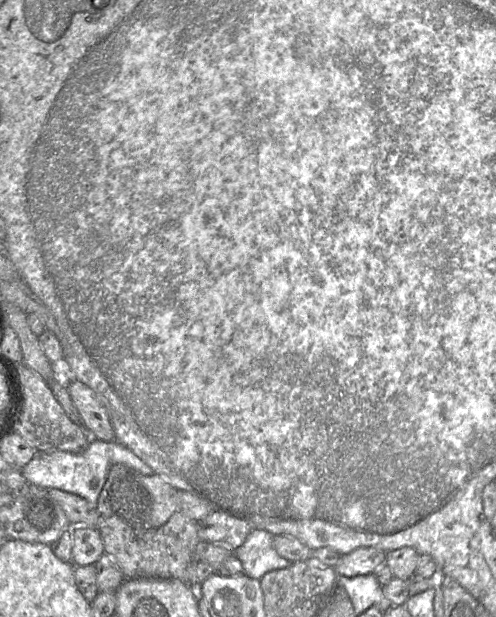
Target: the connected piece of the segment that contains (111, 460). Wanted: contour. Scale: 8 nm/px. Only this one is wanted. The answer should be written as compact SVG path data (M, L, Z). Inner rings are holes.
M91 437L89 446L80 454L67 451L39 452L37 450L35 457L21 469L21 473L28 483L44 489L54 488L76 494L97 507L109 469L114 464L123 464L144 475L155 474L146 463L124 445Z

